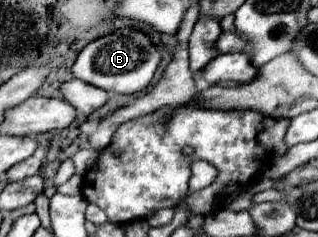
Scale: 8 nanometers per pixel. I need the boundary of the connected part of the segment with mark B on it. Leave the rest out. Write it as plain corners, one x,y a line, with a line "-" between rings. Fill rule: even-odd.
123,27
85,45
85,49
79,53
73,65
73,75
105,91
137,93
137,91
143,91
151,83
159,63
161,63
159,45
155,45
147,33
135,27

